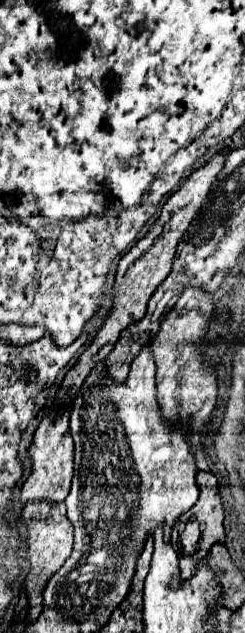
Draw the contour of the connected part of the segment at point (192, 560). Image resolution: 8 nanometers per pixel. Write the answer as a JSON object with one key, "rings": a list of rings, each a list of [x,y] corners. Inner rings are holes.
{"rings":[[[182,557],[180,559],[180,571],[182,571],[182,579],[190,579],[196,573],[196,563],[202,557]]]}

